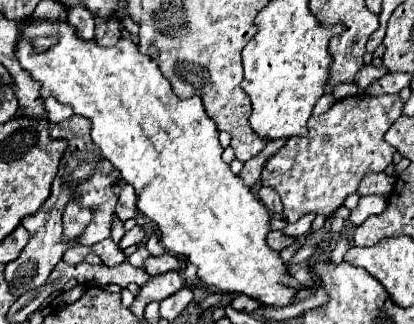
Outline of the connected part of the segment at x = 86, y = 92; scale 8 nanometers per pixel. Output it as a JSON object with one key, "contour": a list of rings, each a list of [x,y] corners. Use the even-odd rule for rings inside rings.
{"contour":[[[22,22],[16,56],[20,66],[42,84],[42,98],[54,96],[58,102],[70,104],[74,114],[90,120],[94,144],[100,146],[104,158],[120,170],[122,180],[134,186],[138,210],[158,224],[164,248],[170,254],[184,256],[192,262],[204,284],[230,294],[246,294],[262,306],[284,308],[296,302],[296,294],[306,288],[290,276],[280,252],[266,244],[266,236],[272,230],[272,214],[222,160],[224,150],[218,142],[216,124],[206,116],[200,96],[186,98],[184,102],[174,96],[170,82],[148,56],[138,52],[138,46],[132,40],[122,38],[114,48],[102,48],[96,40],[86,42],[78,38],[74,28],[66,22]],[[36,36],[58,36],[60,42],[44,54],[36,54],[32,50],[32,40]]]}

